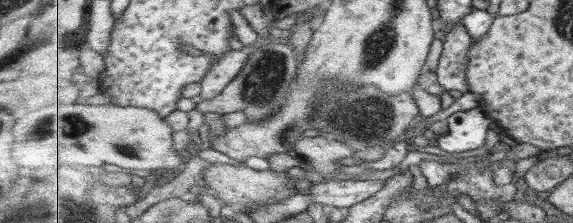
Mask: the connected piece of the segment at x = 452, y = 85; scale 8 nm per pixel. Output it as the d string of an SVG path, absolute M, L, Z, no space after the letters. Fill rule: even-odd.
M456 25L442 33L445 49L436 72L439 82L448 91L470 92L472 87L468 81L472 39L467 30L464 25Z

